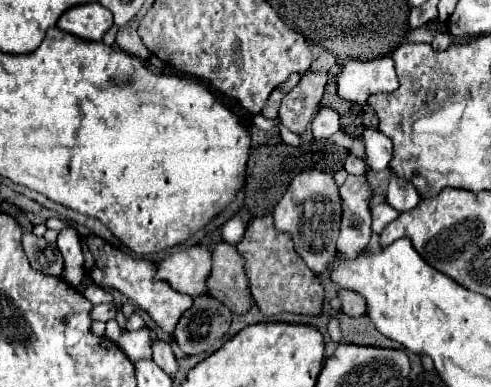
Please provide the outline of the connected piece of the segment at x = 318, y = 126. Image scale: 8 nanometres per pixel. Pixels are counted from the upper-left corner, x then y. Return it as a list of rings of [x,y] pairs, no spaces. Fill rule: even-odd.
[[[320,108],[312,120],[312,134],[316,140],[320,138],[330,138],[332,134],[336,134],[340,130],[340,118],[338,112],[334,112],[332,108]]]

